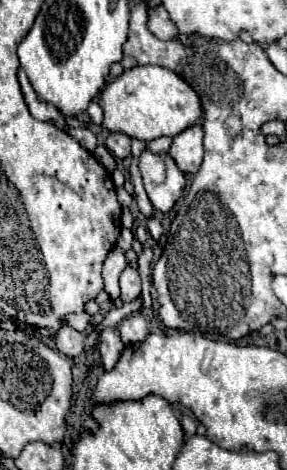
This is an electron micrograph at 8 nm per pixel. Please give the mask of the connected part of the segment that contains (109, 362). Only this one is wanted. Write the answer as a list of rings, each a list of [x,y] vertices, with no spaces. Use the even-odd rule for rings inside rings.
[[[114,328],[102,330],[102,334],[100,334],[100,364],[106,372],[114,370],[116,362],[122,356],[122,350],[124,350],[124,344],[122,344],[118,332]]]

